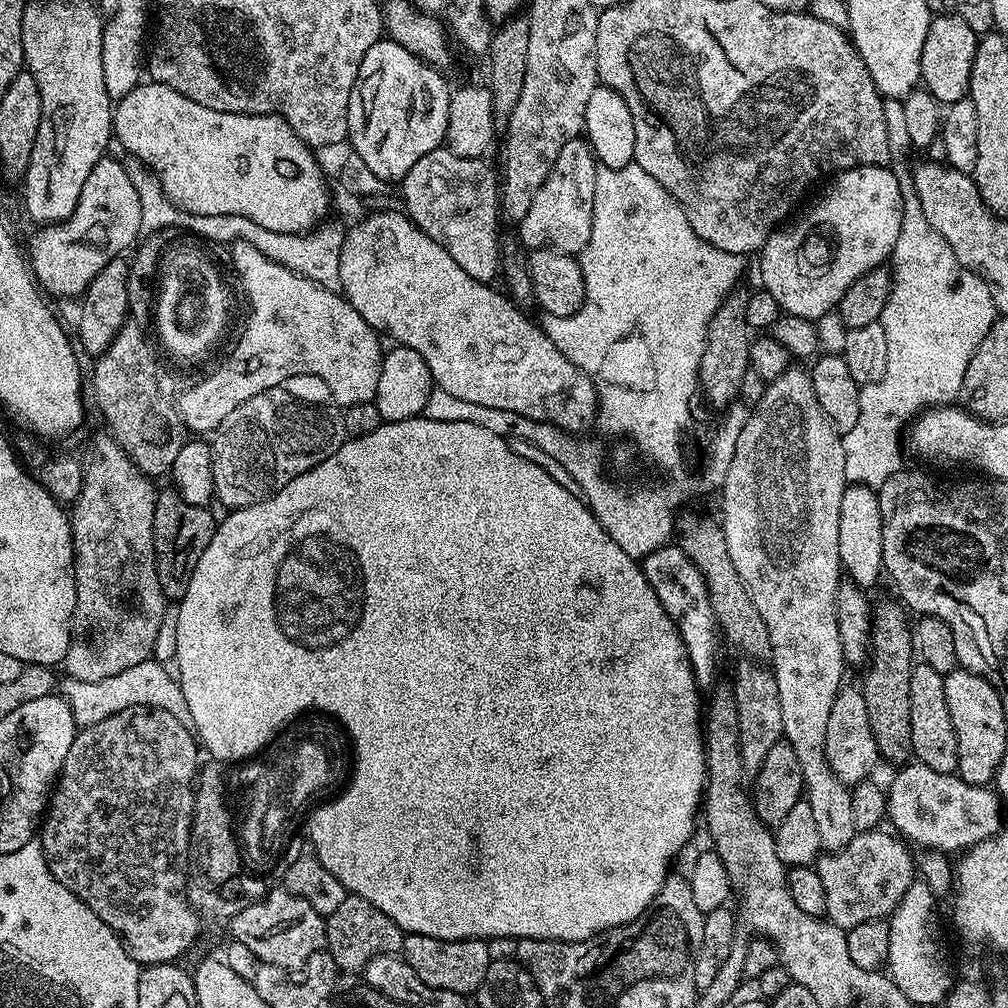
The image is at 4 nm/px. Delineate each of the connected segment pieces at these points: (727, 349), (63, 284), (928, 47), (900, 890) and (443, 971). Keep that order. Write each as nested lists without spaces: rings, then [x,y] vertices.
[[[733,290],[728,293],[721,305],[710,318],[709,328],[702,337],[704,349],[700,352],[698,363],[700,366],[699,391],[710,403],[721,410],[727,409],[740,395],[742,374],[749,372],[750,362],[750,329],[746,322],[747,291]]]
[[[105,154],[94,166],[94,170],[90,170],[90,178],[86,178],[86,186],[82,186],[82,194],[78,198],[78,206],[74,206],[74,210],[64,220],[54,224],[45,224],[39,229],[40,232],[32,240],[32,256],[30,252],[30,267],[32,275],[36,277],[41,289],[45,293],[53,292],[56,296],[76,296],[83,297],[84,291],[90,286],[90,282],[94,282],[96,275],[100,273],[111,262],[117,259],[124,251],[131,249],[137,243],[138,237],[141,235],[140,223],[142,222],[142,206],[138,206],[138,194],[134,191],[134,186],[130,182],[130,174],[126,174],[123,163],[118,159],[115,160],[112,154]]]
[[[933,15],[926,30],[926,42],[922,42],[920,78],[923,87],[941,106],[947,106],[965,99],[970,86],[970,70],[974,66],[974,54],[978,43],[978,33],[970,30],[966,22],[957,16]]]
[[[884,831],[857,832],[846,847],[837,852],[824,852],[814,865],[825,890],[827,919],[839,928],[847,930],[858,926],[858,922],[891,916],[898,902],[902,902],[902,894],[906,894],[917,879],[918,868],[914,856],[908,853],[909,845],[891,831]]]
[[[413,932],[404,937],[402,955],[404,961],[413,968],[414,974],[426,982],[426,986],[435,986],[438,990],[454,990],[454,994],[468,998],[471,997],[471,992],[481,991],[488,969],[492,966],[493,953],[488,953],[484,944],[487,943],[480,938],[443,940]]]

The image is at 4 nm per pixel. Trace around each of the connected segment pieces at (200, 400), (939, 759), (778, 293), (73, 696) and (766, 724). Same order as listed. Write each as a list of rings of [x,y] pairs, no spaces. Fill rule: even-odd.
[[[190,234],[188,243],[183,247],[178,242],[170,242],[170,246],[164,248],[164,245],[161,245],[161,248],[158,274],[154,278],[151,274],[149,275],[149,280],[158,282],[158,286],[164,286],[164,288],[160,288],[160,297],[153,303],[154,325],[156,324],[156,332],[160,335],[161,342],[174,355],[181,356],[184,360],[208,360],[219,350],[220,336],[232,336],[228,340],[228,349],[225,350],[224,356],[218,357],[209,366],[208,373],[201,380],[194,381],[185,392],[183,389],[179,393],[178,411],[180,419],[184,421],[184,427],[189,433],[204,434],[200,432],[205,432],[205,434],[211,434],[215,432],[216,427],[222,422],[222,418],[226,418],[226,414],[230,414],[230,410],[234,410],[234,406],[246,402],[246,398],[254,398],[254,394],[262,394],[262,390],[281,387],[285,382],[288,382],[284,380],[290,379],[291,376],[317,376],[328,387],[329,394],[337,400],[333,401],[341,409],[354,406],[358,402],[375,401],[378,390],[378,374],[382,370],[382,362],[384,361],[384,352],[382,347],[380,348],[381,337],[375,328],[368,325],[366,318],[362,318],[362,314],[358,314],[358,310],[354,310],[354,306],[350,306],[350,302],[345,300],[340,292],[327,292],[321,284],[315,284],[305,276],[299,276],[297,272],[291,272],[286,266],[266,258],[266,254],[262,254],[262,250],[258,250],[258,246],[250,246],[250,242],[245,240],[237,240],[227,250],[221,250],[215,243],[204,240],[201,236]]]
[[[919,662],[913,663],[910,674],[910,738],[912,755],[919,763],[938,770],[938,774],[955,773],[958,766],[958,738],[954,734],[954,722],[950,722],[950,706],[946,706],[945,673],[930,670],[930,666]]]
[[[891,167],[848,168],[833,180],[828,193],[809,212],[777,227],[758,253],[763,291],[778,302],[781,313],[813,322],[833,311],[858,278],[891,257],[902,226],[904,203]]]
[[[149,658],[138,662],[138,666],[130,666],[130,670],[122,670],[122,674],[113,674],[102,682],[61,679],[58,692],[70,706],[77,729],[94,726],[94,722],[102,722],[102,718],[110,718],[110,714],[118,714],[118,710],[126,710],[130,706],[161,708],[174,714],[178,722],[191,725],[190,710],[186,706],[179,679],[169,669],[168,673],[164,668],[167,667],[161,661]]]
[[[740,658],[736,664],[736,677],[730,683],[730,694],[736,700],[738,710],[738,734],[742,750],[744,775],[754,778],[766,759],[766,753],[775,744],[781,743],[784,735],[782,726],[782,702],[778,702],[778,682],[767,667],[747,658]]]

